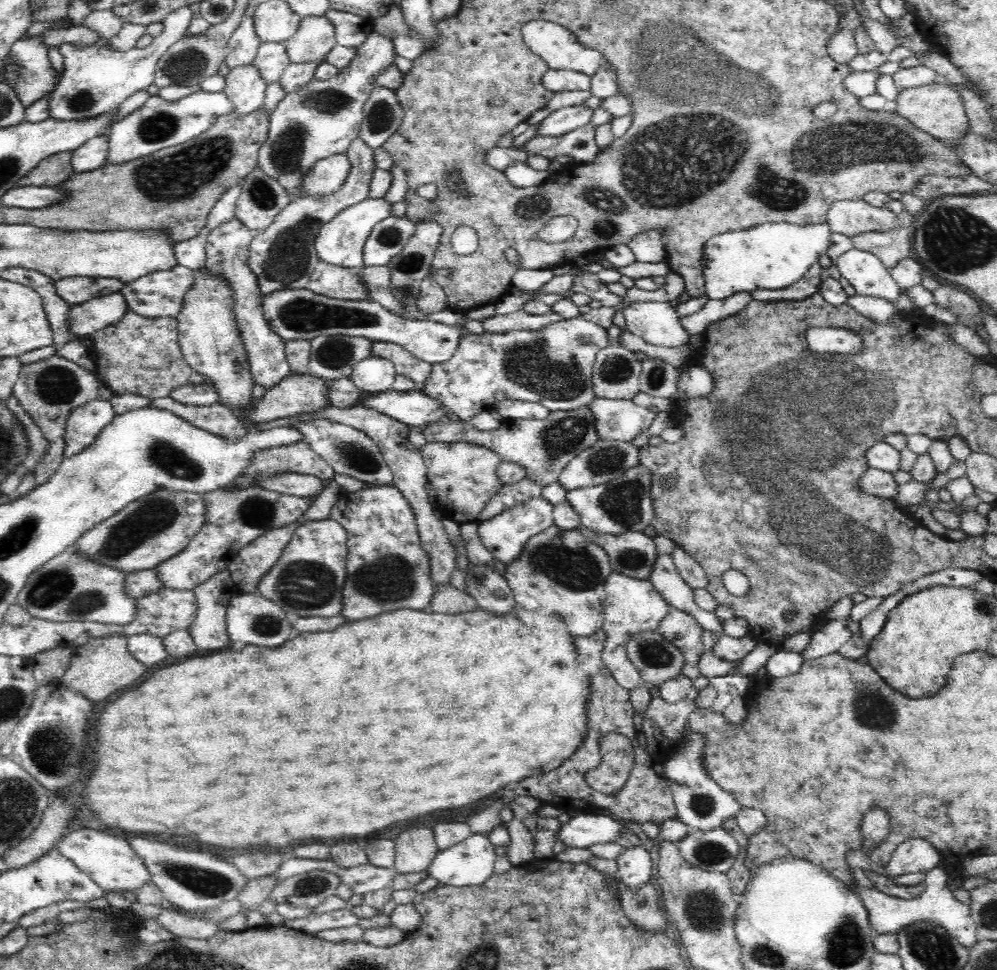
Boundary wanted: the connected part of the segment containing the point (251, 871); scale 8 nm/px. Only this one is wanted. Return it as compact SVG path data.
M236 852L234 856L227 858L232 865L247 879L258 880L272 876L278 870L286 856L278 854L266 854L266 852Z

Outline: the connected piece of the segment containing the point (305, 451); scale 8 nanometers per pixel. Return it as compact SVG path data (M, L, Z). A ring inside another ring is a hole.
M302 440L294 444L258 451L242 476L230 483L227 488L256 485L260 476L278 474L278 472L296 472L328 480L333 480L335 476L335 470L330 464L316 454L310 444Z

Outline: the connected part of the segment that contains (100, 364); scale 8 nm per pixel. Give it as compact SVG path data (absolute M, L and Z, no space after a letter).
M126 310L118 323L107 325L91 336L98 380L116 395L133 393L154 400L172 396L178 388L188 389L208 382L207 376L196 372L182 354L177 319L148 318Z

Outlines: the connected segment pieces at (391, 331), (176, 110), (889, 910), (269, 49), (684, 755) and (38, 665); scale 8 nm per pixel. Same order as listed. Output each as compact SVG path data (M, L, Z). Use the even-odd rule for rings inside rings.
M308 288L285 289L263 296L264 316L282 340L312 340L318 336L352 335L375 342L391 342L403 346L416 358L430 364L450 360L462 340L459 328L434 320L401 318L378 302L352 302L312 293Z
M201 90L176 101L168 101L162 99L158 94L152 94L138 110L116 119L112 124L108 134L107 162L120 164L120 162L128 162L128 160L134 160L140 156L154 154L158 149L162 150L162 148L188 142L206 132L219 116L232 111L234 111L232 101L222 91Z
M939 867L933 868L931 871L925 873L924 892L920 896L912 900L901 899L887 895L875 888L865 887L850 880L848 888L859 895L864 903L864 906L869 912L869 919L871 927L875 933L888 934L900 932L902 928L920 920L931 920L943 926L952 936L960 941L960 944L966 948L972 948L979 940L977 937L976 923L971 915L971 908L958 901L950 890L947 884L948 873Z
M265 42L259 46L253 66L258 69L260 77L268 85L272 82L278 82L290 64L284 43Z
M693 730L686 731L685 734L684 740L687 740L685 746L680 751L674 752L663 764L668 787L672 791L676 806L675 818L692 829L712 830L722 826L726 818L737 816L743 807L706 772L705 758L708 748L706 735Z
M62 643L61 646L46 648L32 657L35 679L40 685L47 685L64 676L72 658L72 650L67 644Z

